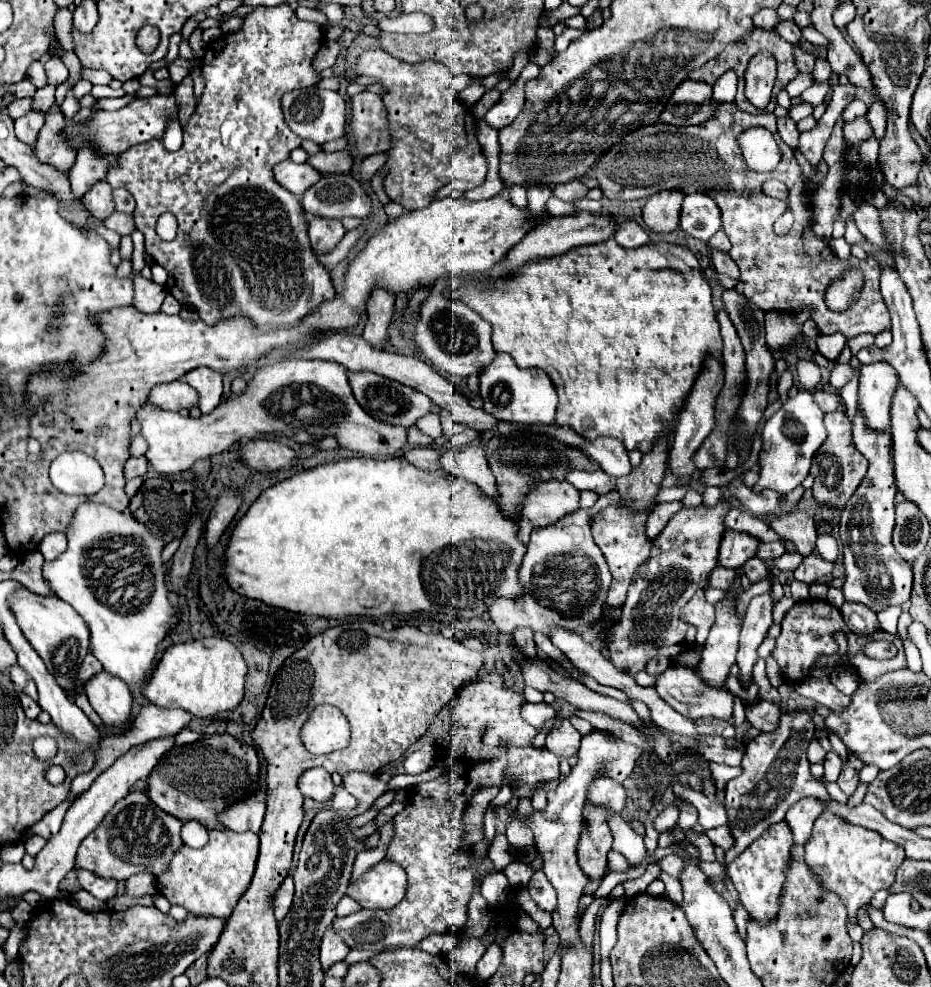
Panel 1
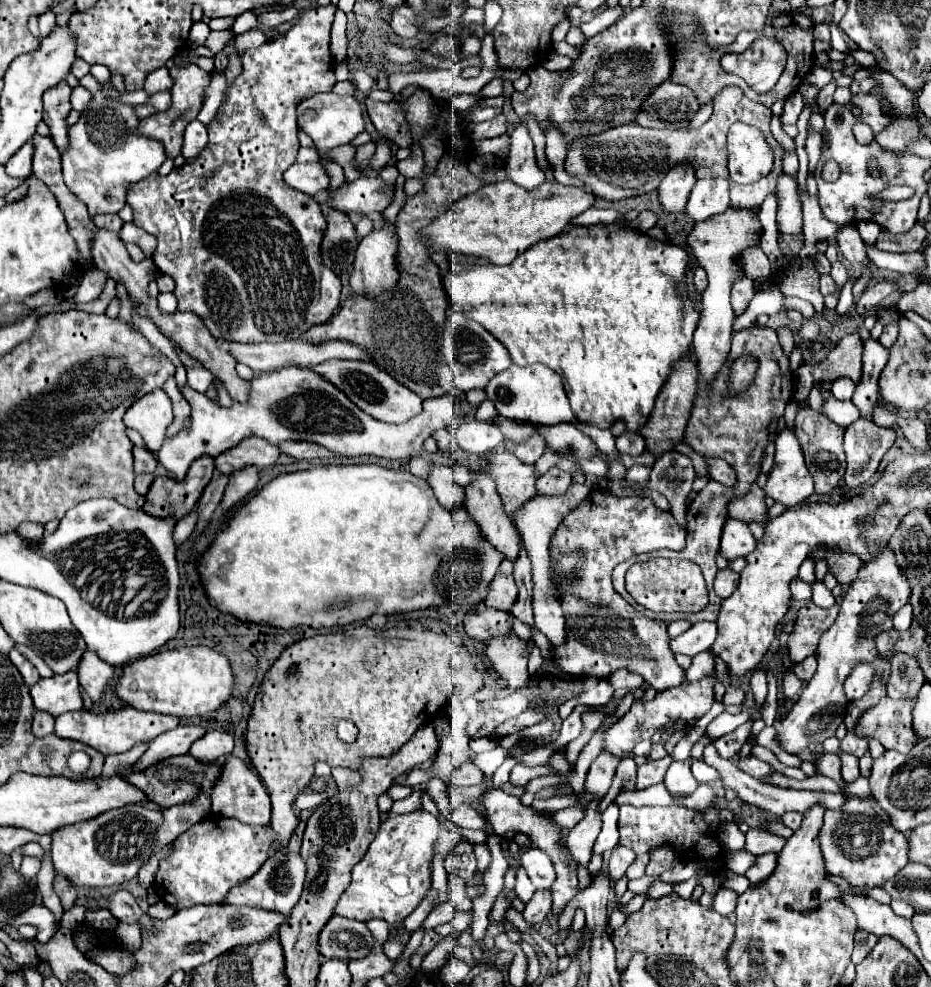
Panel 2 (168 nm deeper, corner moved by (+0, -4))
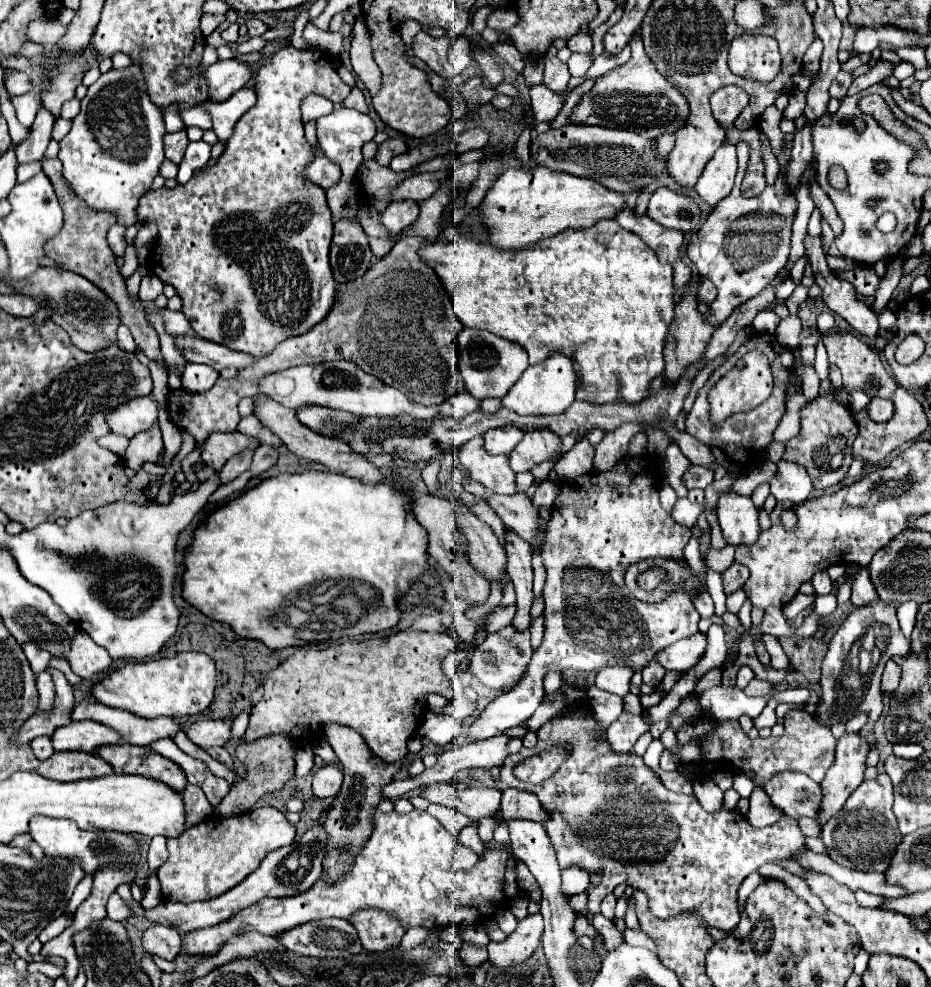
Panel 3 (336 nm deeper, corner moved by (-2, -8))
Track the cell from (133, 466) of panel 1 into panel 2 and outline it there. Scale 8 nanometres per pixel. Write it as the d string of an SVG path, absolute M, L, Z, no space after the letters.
M133 446L133 456L135 456L135 474L155 472L157 458L151 450L147 450L145 446Z

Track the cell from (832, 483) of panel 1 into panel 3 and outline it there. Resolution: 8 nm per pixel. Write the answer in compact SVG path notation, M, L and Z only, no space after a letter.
M817 396L813 402L801 408L801 432L785 442L785 460L803 464L813 478L815 488L839 484L851 464L851 440L855 440L857 424L851 418L851 410L841 406L835 396Z

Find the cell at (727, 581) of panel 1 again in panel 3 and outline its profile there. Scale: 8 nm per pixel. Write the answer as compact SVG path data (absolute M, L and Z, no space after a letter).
M733 564L729 570L725 570L721 574L723 578L723 588L725 588L725 594L731 596L733 592L737 592L741 586L743 586L743 580L747 580L747 568L743 568L743 564Z

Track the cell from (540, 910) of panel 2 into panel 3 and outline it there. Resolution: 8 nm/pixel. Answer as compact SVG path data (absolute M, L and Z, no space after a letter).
M529 914L519 922L517 930L507 936L505 942L491 941L488 946L489 962L497 970L509 970L521 964L531 952L539 946L543 934L543 918L541 914Z

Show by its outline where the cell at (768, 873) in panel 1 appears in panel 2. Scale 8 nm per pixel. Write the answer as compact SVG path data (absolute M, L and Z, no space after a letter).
M769 852L769 854L759 856L757 862L755 862L755 864L749 868L749 872L747 872L749 882L751 882L751 884L761 884L761 882L773 872L775 864L777 864L777 854Z

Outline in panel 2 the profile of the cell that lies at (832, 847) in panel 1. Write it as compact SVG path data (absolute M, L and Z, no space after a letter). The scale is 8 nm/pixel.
M847 796L841 808L825 812L825 822L821 828L819 842L821 842L821 852L823 852L827 872L833 876L841 876L849 884L859 888L883 886L885 880L895 876L907 864L907 838L901 832L897 832L891 824L885 824L881 816L873 810L871 802L861 802L861 798L857 796Z

